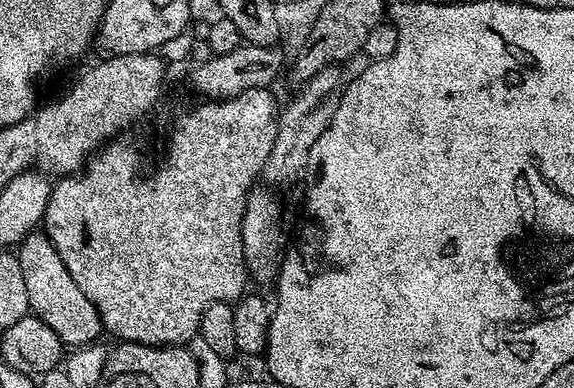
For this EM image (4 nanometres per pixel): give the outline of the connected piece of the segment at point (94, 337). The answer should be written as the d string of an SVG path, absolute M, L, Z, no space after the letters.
M31 232L18 243L16 253L20 260L20 272L24 272L24 284L28 287L28 304L30 313L35 314L56 336L60 336L63 344L70 348L87 347L97 343L103 333L102 317L98 309L91 305L78 307L66 306L69 298L79 297L76 280L70 278L68 268L64 268L64 260L60 260L60 252L52 245L42 232Z

